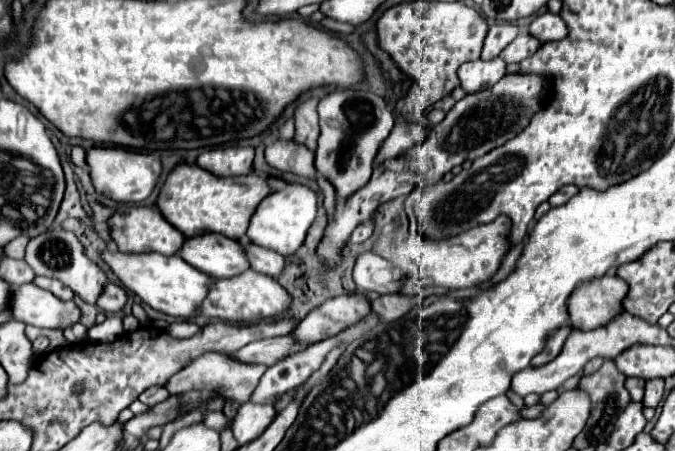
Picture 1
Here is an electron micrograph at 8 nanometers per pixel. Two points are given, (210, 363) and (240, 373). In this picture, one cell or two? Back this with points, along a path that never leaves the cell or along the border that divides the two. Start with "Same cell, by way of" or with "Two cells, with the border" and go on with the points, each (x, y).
Same cell, by way of (225, 372)

